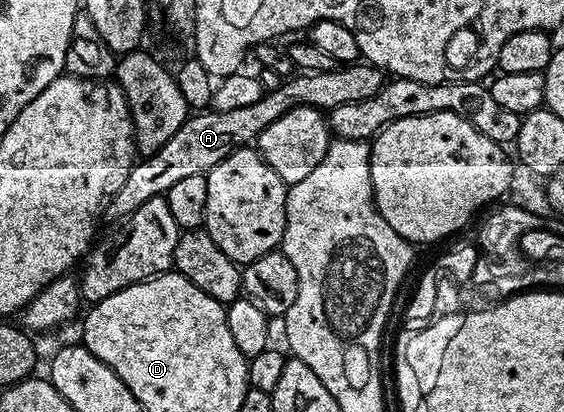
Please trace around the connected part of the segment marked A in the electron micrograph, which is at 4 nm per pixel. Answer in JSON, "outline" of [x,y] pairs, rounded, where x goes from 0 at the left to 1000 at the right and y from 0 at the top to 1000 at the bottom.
{"outline":[[[610,153],[585,172],[569,177],[527,175],[509,189],[491,216],[477,214],[457,250],[443,250],[443,260],[422,260],[415,269],[348,269],[332,294],[280,357],[264,381],[243,388],[234,403],[230,425],[207,456],[202,483],[191,490],[188,527],[199,536],[218,539],[234,524],[259,483],[273,483],[296,471],[316,434],[330,434],[337,425],[367,425],[401,376],[445,354],[486,289],[507,279],[530,255],[548,255],[569,269],[585,269],[606,250],[635,250],[642,240],[656,240],[684,204],[679,167],[651,153]]]}

